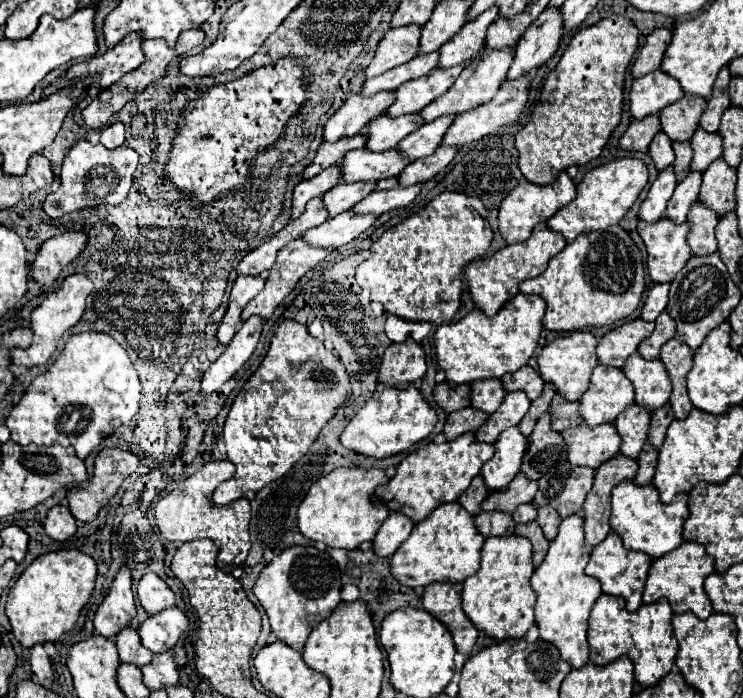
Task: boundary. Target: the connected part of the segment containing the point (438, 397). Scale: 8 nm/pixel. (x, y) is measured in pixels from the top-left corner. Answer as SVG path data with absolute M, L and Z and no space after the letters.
M441 382L435 386L435 402L445 410L445 412L455 412L471 404L471 388L469 384L461 386L451 386L449 382Z

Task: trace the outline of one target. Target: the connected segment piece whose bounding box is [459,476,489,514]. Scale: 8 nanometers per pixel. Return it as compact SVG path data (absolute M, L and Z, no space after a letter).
M475 476L473 482L471 482L471 486L469 486L469 488L463 492L463 496L459 498L459 504L461 504L467 512L477 514L477 512L481 510L481 502L485 500L487 494L489 494L489 490L487 490L483 478L481 478L481 476Z

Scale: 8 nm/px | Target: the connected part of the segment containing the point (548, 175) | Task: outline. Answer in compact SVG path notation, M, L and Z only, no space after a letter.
M611 14L593 26L579 30L565 48L559 64L551 70L541 90L541 100L533 110L531 120L517 132L515 148L519 150L519 170L533 184L551 184L559 172L573 164L587 164L597 158L607 144L611 132L621 120L623 82L629 62L639 46L639 30L625 14Z

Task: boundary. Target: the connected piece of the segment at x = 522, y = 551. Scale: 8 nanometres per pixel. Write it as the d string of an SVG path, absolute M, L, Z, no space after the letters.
M491 536L481 550L481 568L463 582L463 610L485 634L501 638L521 638L535 624L535 594L529 586L533 574L531 542L523 536Z

